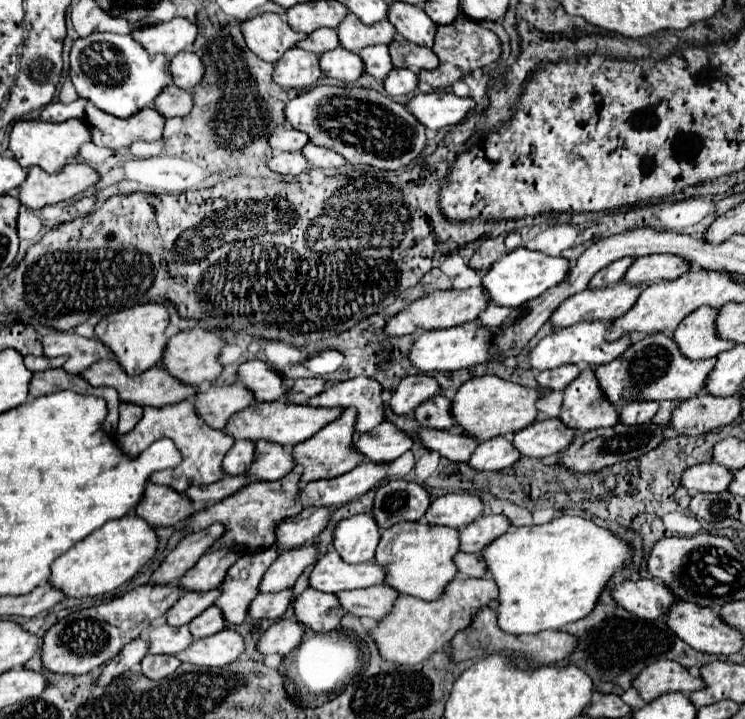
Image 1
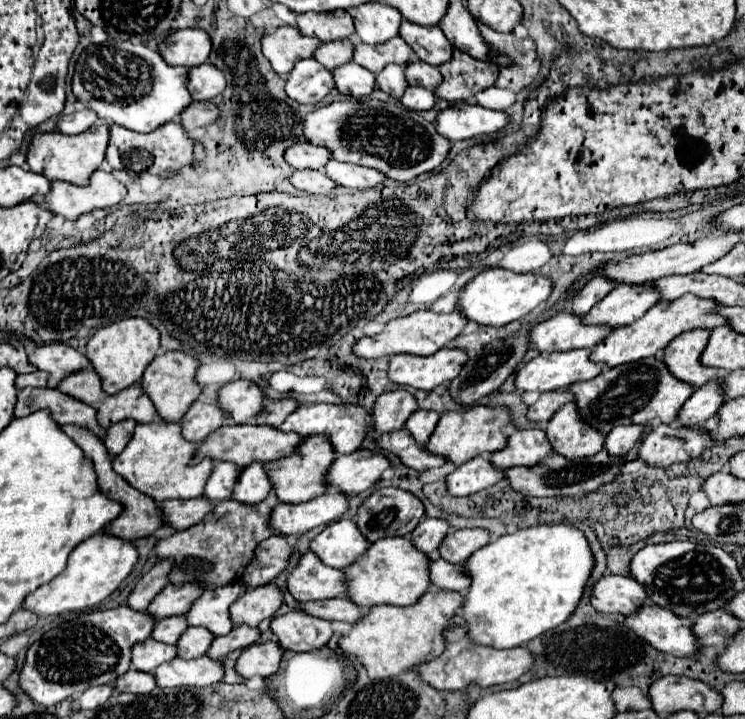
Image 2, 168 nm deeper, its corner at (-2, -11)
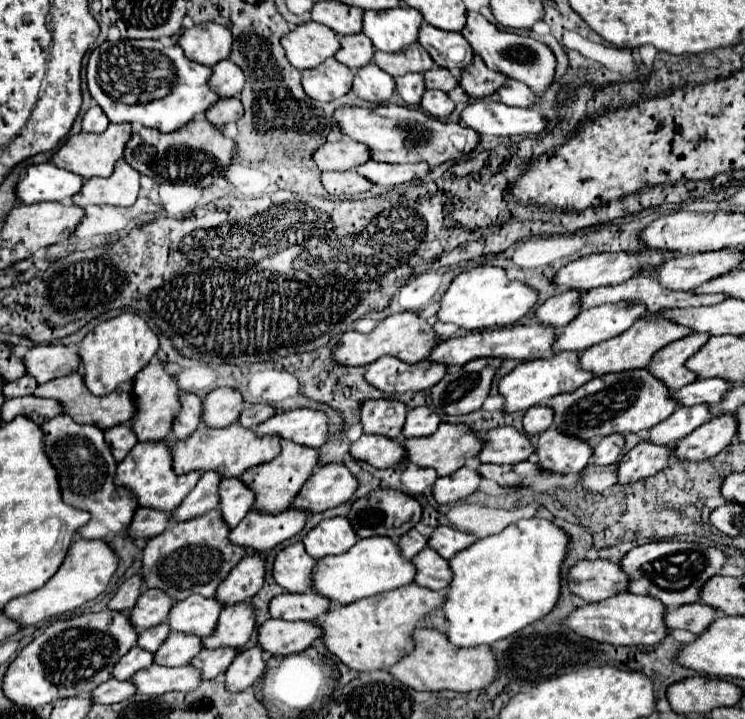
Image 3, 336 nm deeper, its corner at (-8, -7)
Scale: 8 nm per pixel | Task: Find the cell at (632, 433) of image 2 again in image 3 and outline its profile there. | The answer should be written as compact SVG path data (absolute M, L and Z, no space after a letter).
M608 435L598 445L594 445L594 463L596 465L614 465L622 453L624 437Z

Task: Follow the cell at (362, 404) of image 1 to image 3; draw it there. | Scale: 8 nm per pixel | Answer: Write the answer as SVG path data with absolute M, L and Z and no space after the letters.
M294 409L266 419L254 429L254 433L258 437L278 435L280 439L288 439L304 447L320 447L320 443L328 439L328 419L322 411Z

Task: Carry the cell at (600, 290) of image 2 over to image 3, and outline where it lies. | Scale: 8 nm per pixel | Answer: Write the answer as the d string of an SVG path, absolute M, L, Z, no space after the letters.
M564 291L558 293L554 297L550 297L544 305L540 305L534 313L536 321L548 327L564 327L568 325L578 313L580 313L580 305L576 303L576 295L580 295L578 291Z

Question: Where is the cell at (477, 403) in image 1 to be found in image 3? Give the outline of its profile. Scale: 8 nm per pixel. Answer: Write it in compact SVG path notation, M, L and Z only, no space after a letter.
M440 423L436 433L428 437L418 437L418 439L404 439L402 447L406 451L406 463L414 463L418 467L430 467L438 473L438 477L452 475L464 465L464 459L476 457L476 451L480 451L480 439L476 439L478 433L470 431L466 425L448 425Z

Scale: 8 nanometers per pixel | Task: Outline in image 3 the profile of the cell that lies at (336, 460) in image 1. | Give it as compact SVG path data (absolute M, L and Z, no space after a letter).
M280 441L280 447L282 447L282 451L272 461L252 467L240 477L242 483L254 493L252 509L258 513L282 513L284 509L288 509L292 499L296 497L296 491L300 491L300 487L306 483L308 475L316 467L316 459L318 459L316 449L300 447L300 445L288 443L288 441Z

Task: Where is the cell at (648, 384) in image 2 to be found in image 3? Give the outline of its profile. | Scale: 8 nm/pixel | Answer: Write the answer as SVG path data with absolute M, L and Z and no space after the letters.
M636 369L594 377L584 387L578 387L568 395L548 399L546 407L554 411L554 429L570 437L596 441L612 433L640 433L642 429L652 429L660 421L668 419L678 409L668 395L670 391L664 383L652 377L648 369Z

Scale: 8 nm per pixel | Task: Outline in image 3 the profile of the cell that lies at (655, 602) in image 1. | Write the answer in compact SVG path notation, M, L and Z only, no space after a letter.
M582 559L568 569L568 587L572 595L586 603L604 601L620 591L626 591L628 579L620 567L606 559Z

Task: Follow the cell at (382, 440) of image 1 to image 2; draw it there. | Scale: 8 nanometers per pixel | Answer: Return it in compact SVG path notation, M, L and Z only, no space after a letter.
M358 449L354 453L340 455L332 463L326 481L348 495L358 495L372 489L390 467L392 463L384 453Z

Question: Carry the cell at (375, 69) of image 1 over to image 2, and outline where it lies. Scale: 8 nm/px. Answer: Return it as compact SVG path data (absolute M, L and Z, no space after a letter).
M386 65L384 71L376 73L376 85L384 93L398 99L402 95L402 91L408 87L408 83L404 79L404 67L402 65Z

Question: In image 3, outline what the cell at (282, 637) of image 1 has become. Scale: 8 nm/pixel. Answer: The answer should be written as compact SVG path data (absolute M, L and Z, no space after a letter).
M260 647L242 649L242 651L238 651L232 665L224 673L224 677L226 677L224 685L232 693L244 691L244 689L252 687L262 677L264 669L266 669L264 651L260 651Z

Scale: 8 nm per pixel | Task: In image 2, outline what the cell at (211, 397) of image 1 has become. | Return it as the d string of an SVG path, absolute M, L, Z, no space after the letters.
M196 401L188 413L184 415L182 423L182 435L190 441L204 441L210 433L214 433L218 427L232 423L230 415L222 411L216 403L200 403Z

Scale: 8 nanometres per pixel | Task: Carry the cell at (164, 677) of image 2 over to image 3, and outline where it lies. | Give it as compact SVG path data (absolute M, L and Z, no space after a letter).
M146 667L132 675L130 683L136 687L138 695L158 697L168 691L192 691L202 679L196 679L196 671L192 667Z

